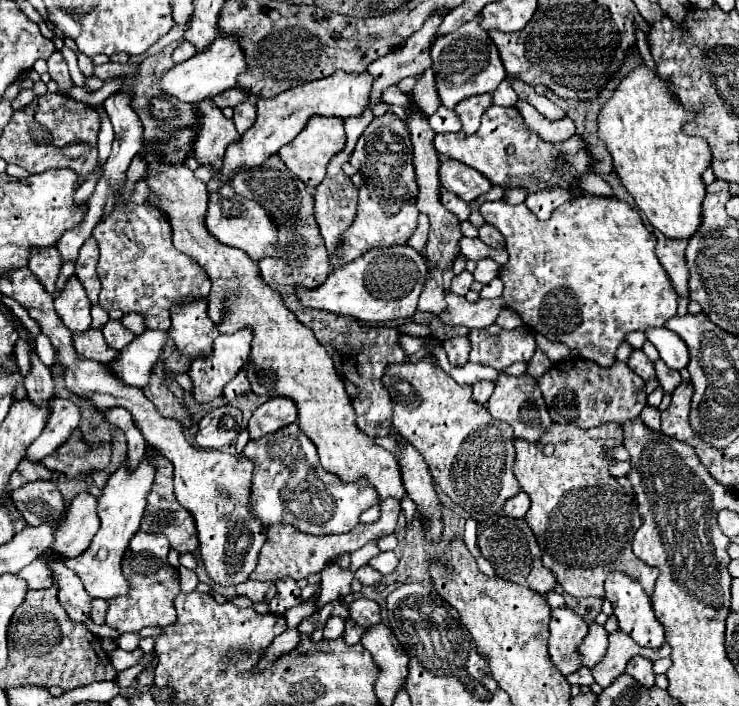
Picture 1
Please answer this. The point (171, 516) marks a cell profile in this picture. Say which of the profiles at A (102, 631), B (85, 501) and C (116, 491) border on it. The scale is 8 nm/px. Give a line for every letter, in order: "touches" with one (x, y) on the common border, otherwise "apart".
A: apart
B: apart
C: touches (150, 488)

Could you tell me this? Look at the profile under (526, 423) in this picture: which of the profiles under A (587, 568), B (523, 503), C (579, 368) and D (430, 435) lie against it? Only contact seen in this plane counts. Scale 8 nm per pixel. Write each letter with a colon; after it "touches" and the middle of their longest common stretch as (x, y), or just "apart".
A: touches (536, 440)
B: apart
C: touches (544, 401)
D: touches (495, 417)

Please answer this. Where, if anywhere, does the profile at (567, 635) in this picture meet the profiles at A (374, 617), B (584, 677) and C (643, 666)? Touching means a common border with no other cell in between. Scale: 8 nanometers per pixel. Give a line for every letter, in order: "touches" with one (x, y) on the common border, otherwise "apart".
A: apart
B: touches (574, 671)
C: apart

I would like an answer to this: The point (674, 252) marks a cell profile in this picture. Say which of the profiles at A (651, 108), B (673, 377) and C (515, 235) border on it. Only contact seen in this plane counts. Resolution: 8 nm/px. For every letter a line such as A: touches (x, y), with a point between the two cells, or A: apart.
A: touches (677, 239)
B: apart
C: touches (666, 272)

